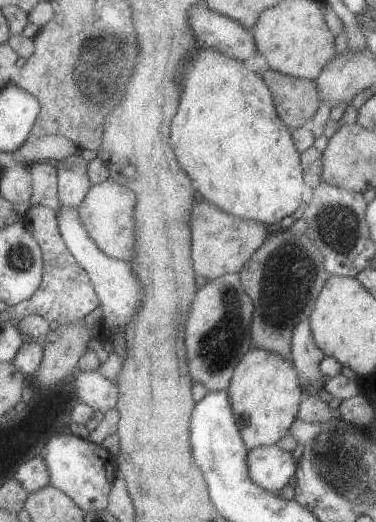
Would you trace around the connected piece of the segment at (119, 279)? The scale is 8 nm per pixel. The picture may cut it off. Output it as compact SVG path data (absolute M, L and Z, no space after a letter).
M60 206L58 216L59 230L62 231L63 238L66 239L66 246L71 251L71 254L74 254L74 258L78 260L78 263L86 268L87 274L94 284L94 290L101 300L103 331L111 337L115 333L125 333L125 328L129 326L129 320L135 318L135 314L139 312L139 308L143 306L143 300L145 300L145 290L143 290L135 270L131 268L129 262L115 260L107 256L102 250L99 250L97 244L91 240L90 234L87 234L85 226L79 220L76 208Z

